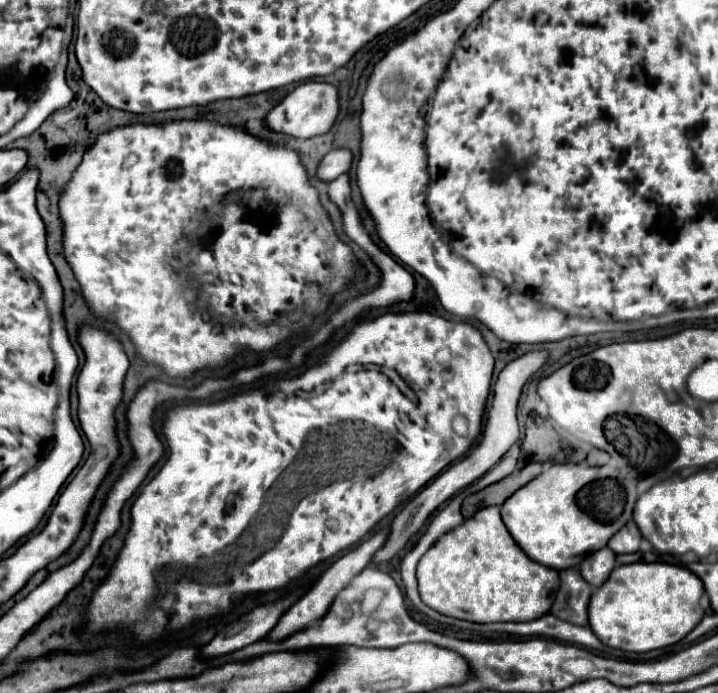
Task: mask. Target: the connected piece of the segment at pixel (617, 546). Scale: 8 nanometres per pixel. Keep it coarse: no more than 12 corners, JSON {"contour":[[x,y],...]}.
{"contour":[[636,523],[610,539],[614,553],[636,553],[642,535]]}

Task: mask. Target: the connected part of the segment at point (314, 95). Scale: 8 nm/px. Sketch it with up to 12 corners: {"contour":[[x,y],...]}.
{"contour":[[298,85],[266,117],[270,129],[308,139],[328,133],[338,87]]}

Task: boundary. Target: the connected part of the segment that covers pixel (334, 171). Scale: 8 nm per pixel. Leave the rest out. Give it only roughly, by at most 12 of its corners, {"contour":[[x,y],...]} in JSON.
{"contour":[[332,149],[318,165],[322,181],[334,181],[352,167],[350,149]]}

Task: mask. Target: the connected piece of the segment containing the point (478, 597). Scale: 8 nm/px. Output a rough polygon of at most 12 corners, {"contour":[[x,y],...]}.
{"contour":[[482,507],[418,563],[422,601],[474,623],[550,611],[558,571]]}

